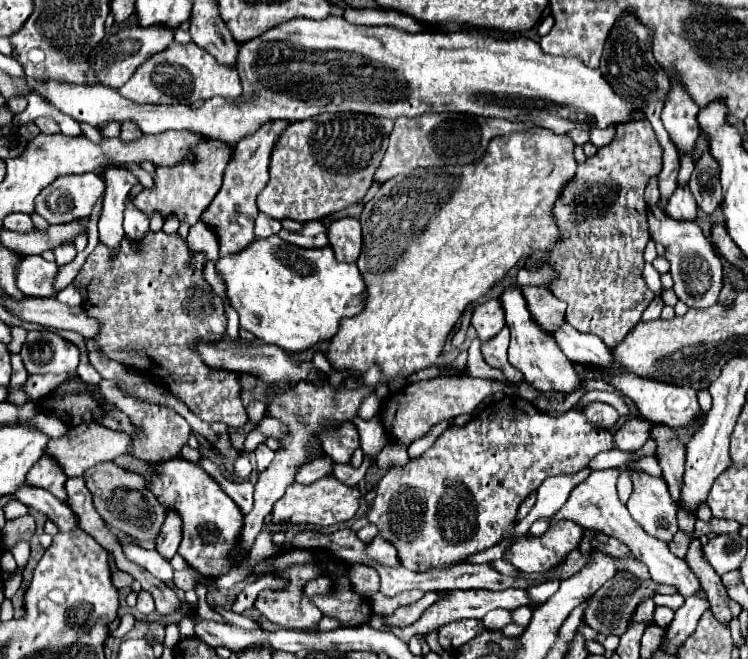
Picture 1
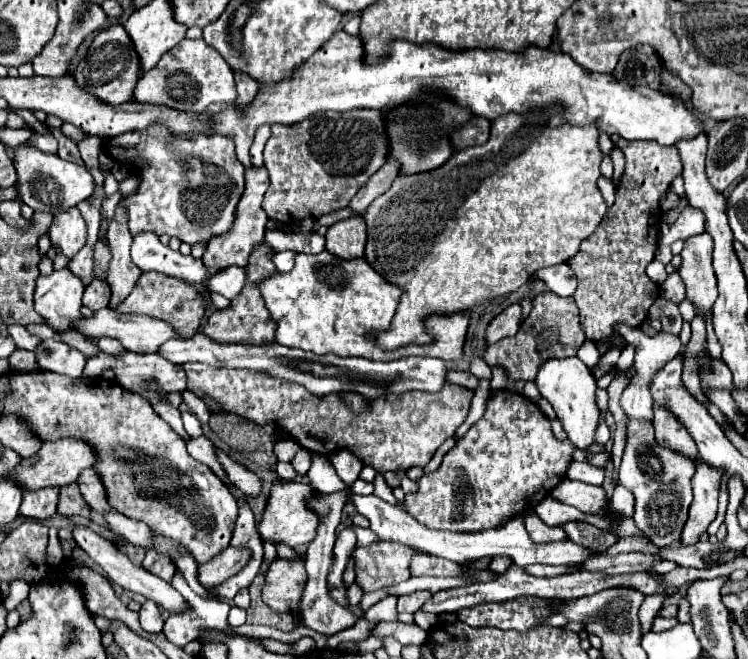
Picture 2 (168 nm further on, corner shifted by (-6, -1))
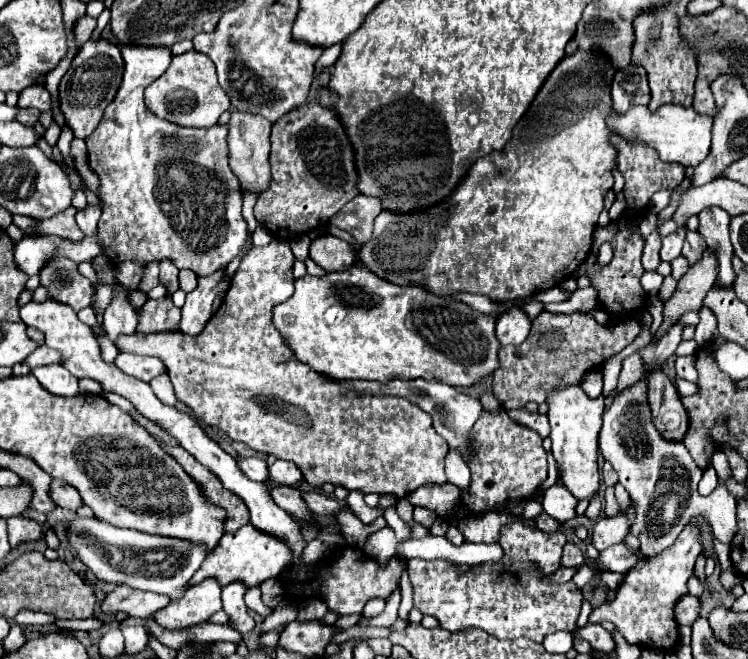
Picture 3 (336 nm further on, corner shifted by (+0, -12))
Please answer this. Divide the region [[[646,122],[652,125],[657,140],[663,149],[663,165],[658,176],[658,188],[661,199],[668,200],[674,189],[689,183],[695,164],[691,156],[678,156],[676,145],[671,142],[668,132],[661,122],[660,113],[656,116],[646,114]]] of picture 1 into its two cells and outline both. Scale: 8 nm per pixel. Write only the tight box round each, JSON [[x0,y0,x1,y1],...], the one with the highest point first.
[[646,113,680,200],[676,156,695,187]]

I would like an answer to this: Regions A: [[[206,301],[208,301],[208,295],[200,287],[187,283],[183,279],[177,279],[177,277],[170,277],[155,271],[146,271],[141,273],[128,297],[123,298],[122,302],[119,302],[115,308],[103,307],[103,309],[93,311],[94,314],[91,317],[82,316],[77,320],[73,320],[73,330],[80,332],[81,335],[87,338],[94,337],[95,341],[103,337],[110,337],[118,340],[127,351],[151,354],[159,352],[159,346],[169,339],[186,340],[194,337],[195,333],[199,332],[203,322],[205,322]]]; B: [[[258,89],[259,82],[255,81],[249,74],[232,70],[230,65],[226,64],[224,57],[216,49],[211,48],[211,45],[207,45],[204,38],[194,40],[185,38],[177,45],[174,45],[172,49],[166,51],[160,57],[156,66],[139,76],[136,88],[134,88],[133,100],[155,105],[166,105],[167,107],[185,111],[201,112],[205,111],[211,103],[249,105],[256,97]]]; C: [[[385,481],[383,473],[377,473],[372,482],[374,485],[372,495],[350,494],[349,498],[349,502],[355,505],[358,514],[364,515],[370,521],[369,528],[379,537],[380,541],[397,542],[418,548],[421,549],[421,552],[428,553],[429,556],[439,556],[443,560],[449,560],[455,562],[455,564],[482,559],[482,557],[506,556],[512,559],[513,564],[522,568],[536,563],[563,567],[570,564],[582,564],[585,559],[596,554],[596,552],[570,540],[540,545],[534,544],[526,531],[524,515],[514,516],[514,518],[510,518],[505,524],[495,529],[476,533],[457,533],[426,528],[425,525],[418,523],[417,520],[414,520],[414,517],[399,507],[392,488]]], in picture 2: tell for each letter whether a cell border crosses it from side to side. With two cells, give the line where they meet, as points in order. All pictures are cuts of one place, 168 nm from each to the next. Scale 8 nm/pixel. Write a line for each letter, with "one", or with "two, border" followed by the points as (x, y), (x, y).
A: two, border (114, 310), (120, 313), (145, 314), (159, 318), (171, 326), (177, 337)
B: two, border (233, 70), (232, 74), (236, 85), (236, 102)
C: two, border (372, 494), (391, 504), (398, 505)

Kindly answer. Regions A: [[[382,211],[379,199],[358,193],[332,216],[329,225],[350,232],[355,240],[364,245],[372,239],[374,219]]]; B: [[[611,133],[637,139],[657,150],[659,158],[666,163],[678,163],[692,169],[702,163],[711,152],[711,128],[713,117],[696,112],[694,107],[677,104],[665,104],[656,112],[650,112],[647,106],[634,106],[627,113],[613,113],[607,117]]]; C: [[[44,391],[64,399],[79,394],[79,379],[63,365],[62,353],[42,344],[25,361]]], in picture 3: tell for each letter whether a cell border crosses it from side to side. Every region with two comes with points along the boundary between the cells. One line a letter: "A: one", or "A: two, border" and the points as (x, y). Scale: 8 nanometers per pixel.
A: one
B: one
C: two, border (62, 365), (48, 364), (31, 369)

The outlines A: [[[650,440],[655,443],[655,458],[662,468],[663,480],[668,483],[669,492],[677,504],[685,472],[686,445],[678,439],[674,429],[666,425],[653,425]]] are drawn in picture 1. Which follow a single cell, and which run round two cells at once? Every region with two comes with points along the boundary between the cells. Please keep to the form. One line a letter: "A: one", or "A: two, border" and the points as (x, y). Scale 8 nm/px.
A: one

